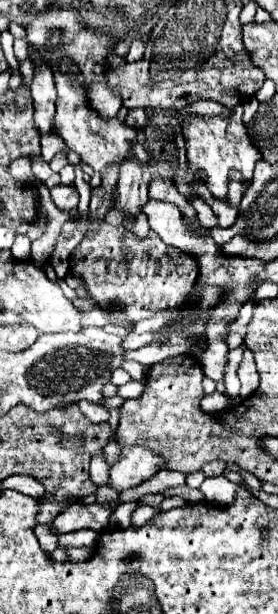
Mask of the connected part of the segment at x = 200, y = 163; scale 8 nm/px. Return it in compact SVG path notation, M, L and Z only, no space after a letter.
M242 105L232 109L232 121L224 121L220 117L214 117L210 121L202 121L200 115L188 113L190 119L196 119L198 123L182 125L182 129L180 129L180 133L182 133L184 141L186 141L186 157L188 157L190 165L194 165L196 169L204 169L206 171L206 187L210 189L210 193L214 197L224 197L226 195L230 169L238 169L244 175L244 185L248 187L250 181L252 181L254 165L262 157L260 151L248 139L246 127L240 121L242 113L244 113Z

